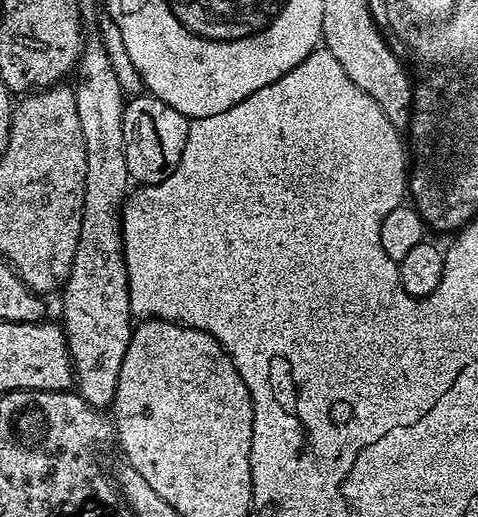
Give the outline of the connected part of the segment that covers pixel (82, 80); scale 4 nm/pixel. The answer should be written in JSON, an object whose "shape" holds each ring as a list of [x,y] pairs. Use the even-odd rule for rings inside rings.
{"shape":[[[92,33],[84,40],[84,50],[80,53],[78,68],[74,73],[74,90],[76,93],[76,104],[78,105],[78,121],[82,121],[82,137],[86,141],[86,193],[84,194],[84,212],[82,213],[82,229],[80,230],[80,240],[78,249],[74,253],[74,261],[70,269],[70,277],[63,285],[62,296],[64,295],[64,319],[62,326],[64,336],[68,342],[68,352],[72,358],[72,373],[74,376],[74,390],[91,407],[97,409],[111,408],[116,399],[116,390],[118,389],[118,373],[122,373],[122,361],[126,357],[126,349],[130,345],[130,337],[134,330],[134,316],[130,309],[130,293],[128,292],[128,266],[124,260],[124,233],[122,230],[122,216],[124,213],[124,204],[130,194],[130,180],[128,170],[126,169],[126,149],[122,141],[122,117],[124,116],[124,105],[126,96],[122,85],[118,85],[118,77],[114,77],[114,69],[110,65],[110,57],[106,57],[106,49],[102,45],[99,34]]]}

